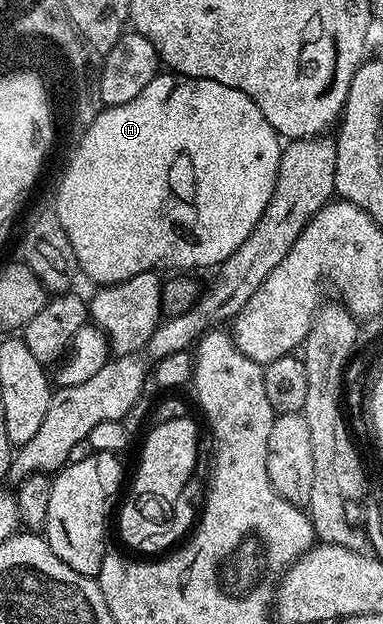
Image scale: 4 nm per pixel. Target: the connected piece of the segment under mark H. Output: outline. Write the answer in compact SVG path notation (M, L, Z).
M174 71L160 72L158 77L137 95L137 99L120 105L108 105L100 108L91 125L82 130L83 138L63 173L63 182L59 185L59 194L55 197L53 212L59 218L61 227L65 227L65 235L69 235L69 243L73 243L73 255L77 255L82 276L96 281L96 286L116 285L133 275L169 271L195 271L193 269L207 269L223 264L245 239L257 227L257 219L269 207L269 199L273 195L273 187L277 183L279 170L279 154L281 152L281 138L276 133L269 119L261 115L261 107L253 103L249 95L237 91L233 87L225 87L225 83L217 83L213 79L200 77L185 77Z

